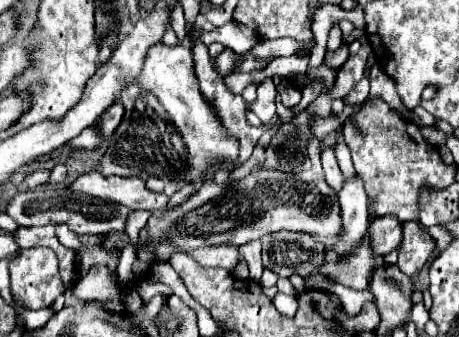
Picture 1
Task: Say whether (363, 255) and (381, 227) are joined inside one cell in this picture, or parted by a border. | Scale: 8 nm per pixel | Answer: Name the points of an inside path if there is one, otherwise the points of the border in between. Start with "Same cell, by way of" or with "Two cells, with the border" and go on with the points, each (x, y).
Two cells, with the border (375, 217), (375, 220), (372, 222), (370, 228), (372, 248), (374, 249), (374, 252), (376, 254), (379, 254), (380, 256), (384, 257)

